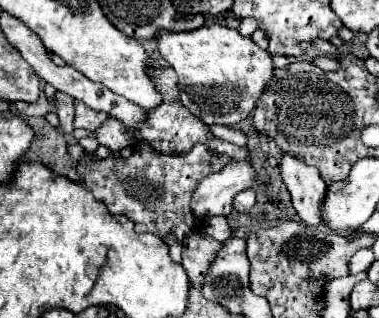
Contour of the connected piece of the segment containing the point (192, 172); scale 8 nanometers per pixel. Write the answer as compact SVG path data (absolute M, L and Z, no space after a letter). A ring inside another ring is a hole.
M140 144L130 158L108 156L96 162L80 160L78 172L94 198L104 202L112 214L126 214L134 222L138 234L148 232L162 240L174 236L174 240L182 242L198 230L198 222L190 208L192 192L202 178L220 172L228 162L230 158L226 154L210 152L204 144L195 144L188 153L176 156L160 154L152 146ZM144 194L148 194L146 200Z

